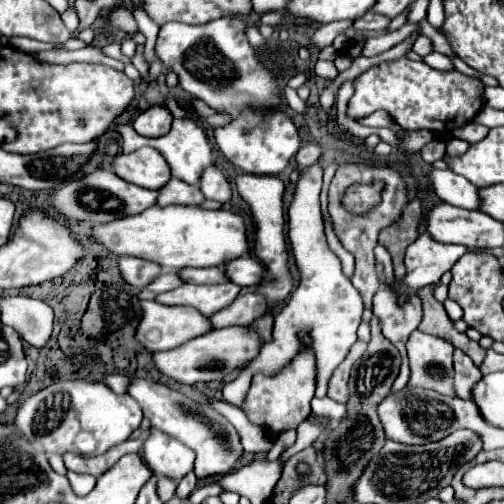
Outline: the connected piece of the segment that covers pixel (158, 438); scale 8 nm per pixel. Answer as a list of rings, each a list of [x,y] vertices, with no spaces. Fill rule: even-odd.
[[[151,428],[151,436],[143,446],[143,458],[155,474],[167,476],[171,480],[181,480],[193,470],[195,452],[191,452],[181,442],[175,442],[175,438]]]

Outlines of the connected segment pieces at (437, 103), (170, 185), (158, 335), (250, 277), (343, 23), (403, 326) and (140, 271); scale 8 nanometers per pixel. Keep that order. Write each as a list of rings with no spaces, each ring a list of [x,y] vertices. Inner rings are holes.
[[[399,58],[393,62],[383,62],[379,66],[373,66],[355,78],[355,94],[347,102],[347,116],[351,120],[359,120],[377,110],[385,110],[407,132],[429,130],[435,136],[443,136],[443,134],[449,134],[449,132],[465,126],[467,122],[471,122],[477,116],[477,112],[483,108],[483,90],[485,90],[485,84],[475,76],[467,76],[457,70],[441,72],[441,70],[427,66],[423,60],[413,62],[409,58]]]
[[[171,178],[163,188],[159,188],[159,206],[169,206],[169,204],[201,204],[205,198],[201,198],[199,186],[185,184],[183,180]]]
[[[143,300],[141,310],[143,310],[143,318],[139,320],[135,338],[145,350],[151,350],[151,352],[171,350],[171,348],[175,348],[175,346],[203,334],[203,330],[211,330],[211,324],[207,322],[207,316],[199,314],[191,306],[163,306],[163,304],[155,302],[155,300],[149,300],[149,302]]]
[[[253,256],[229,260],[221,266],[225,276],[239,286],[255,286],[263,280],[263,264]]]
[[[341,20],[321,26],[313,33],[311,45],[319,49],[332,45],[334,39],[352,24],[351,20]]]
[[[381,288],[373,298],[373,314],[381,320],[385,338],[397,348],[403,348],[405,338],[409,338],[421,322],[421,298],[411,296],[407,304],[399,306],[395,294],[389,288]]]
[[[119,258],[119,272],[125,282],[129,282],[135,288],[147,286],[147,282],[155,280],[163,270],[155,262],[145,262],[141,258]]]

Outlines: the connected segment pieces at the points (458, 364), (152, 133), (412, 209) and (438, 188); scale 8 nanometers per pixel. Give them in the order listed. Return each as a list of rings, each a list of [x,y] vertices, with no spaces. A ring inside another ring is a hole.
[[[461,350],[453,352],[453,368],[455,368],[455,394],[459,398],[467,398],[467,394],[471,392],[471,386],[479,380],[479,368],[473,366],[471,358],[467,354],[463,354]],[[467,392],[467,394],[465,394]]]
[[[151,106],[135,118],[133,128],[141,136],[159,138],[159,136],[165,136],[169,132],[171,120],[173,120],[173,116],[165,106]]]
[[[415,200],[415,202],[405,206],[405,210],[397,222],[393,222],[391,226],[387,226],[379,232],[379,244],[383,244],[387,248],[387,252],[391,254],[397,280],[401,280],[405,274],[403,256],[405,256],[407,246],[419,236],[417,226],[421,222],[421,216],[423,216],[421,214],[421,202]]]
[[[431,168],[425,174],[425,178],[429,180],[429,186],[439,196],[439,200],[443,200],[451,206],[477,210],[477,204],[479,204],[477,186],[467,182],[467,178],[451,172],[451,170],[437,170],[437,168]]]

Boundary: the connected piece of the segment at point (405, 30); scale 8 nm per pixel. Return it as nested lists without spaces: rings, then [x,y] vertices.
[[[405,24],[403,28],[391,32],[391,34],[383,34],[383,36],[375,36],[375,38],[369,38],[365,44],[363,44],[363,50],[361,50],[361,56],[377,56],[385,50],[391,50],[395,44],[403,42],[409,34],[413,32],[419,32],[419,26],[415,24]]]

